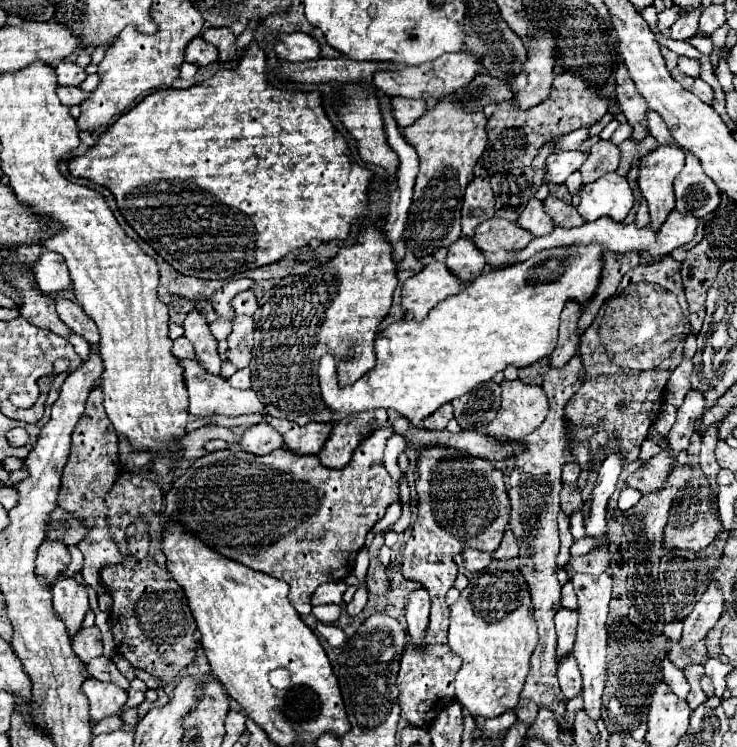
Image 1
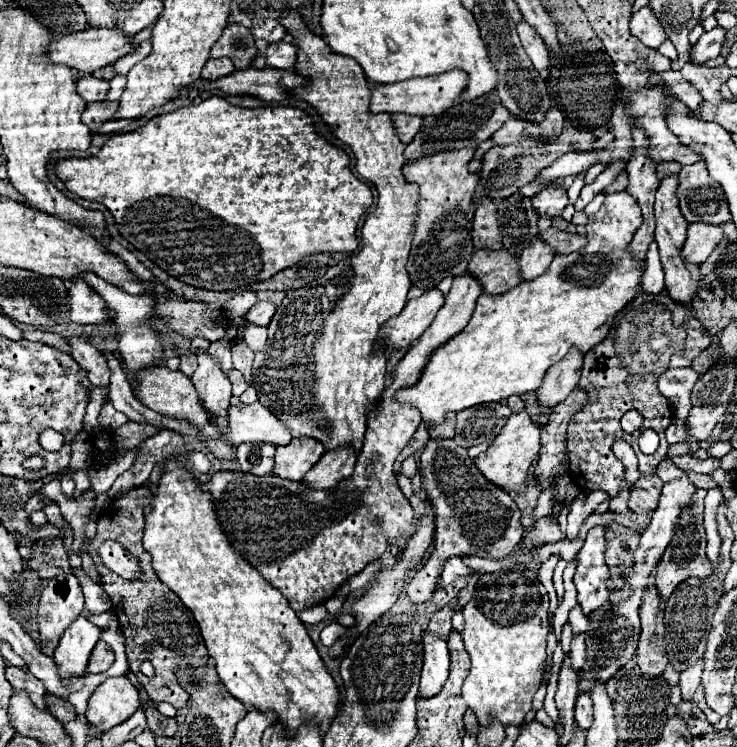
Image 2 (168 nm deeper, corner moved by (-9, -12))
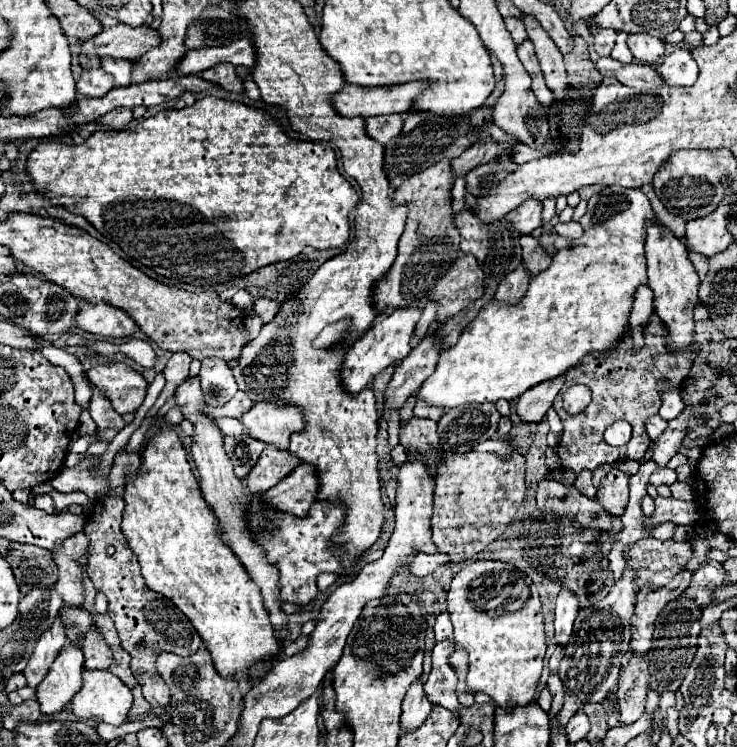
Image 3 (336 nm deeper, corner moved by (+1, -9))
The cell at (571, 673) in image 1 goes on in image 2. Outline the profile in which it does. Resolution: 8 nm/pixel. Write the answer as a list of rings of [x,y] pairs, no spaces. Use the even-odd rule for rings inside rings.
[[[582,694],[576,700],[576,724],[582,730],[588,730],[592,726],[592,700],[588,694]]]

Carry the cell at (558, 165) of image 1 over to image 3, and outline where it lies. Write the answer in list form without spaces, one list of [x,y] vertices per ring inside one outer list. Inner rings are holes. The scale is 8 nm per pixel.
[[[528,197],[520,207],[510,211],[506,219],[512,221],[522,235],[532,233],[536,227],[542,225],[542,203],[534,197]]]

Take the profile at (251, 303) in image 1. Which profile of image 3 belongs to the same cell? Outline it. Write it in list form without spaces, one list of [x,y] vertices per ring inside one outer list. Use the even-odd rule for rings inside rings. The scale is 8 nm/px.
[[[256,299],[254,301],[254,313],[264,321],[272,321],[274,315],[278,311],[278,301],[272,301],[272,299]]]

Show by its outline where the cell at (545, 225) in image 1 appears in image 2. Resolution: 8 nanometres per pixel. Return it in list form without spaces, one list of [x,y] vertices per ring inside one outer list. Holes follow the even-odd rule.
[[[538,236],[536,240],[524,248],[522,256],[518,258],[518,264],[520,264],[520,278],[522,280],[534,280],[538,278],[540,274],[546,272],[546,268],[550,266],[554,258],[554,252],[548,244],[544,244]]]

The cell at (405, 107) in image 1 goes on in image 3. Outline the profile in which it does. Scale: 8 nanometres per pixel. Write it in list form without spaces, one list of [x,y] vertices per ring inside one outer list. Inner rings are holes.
[[[400,113],[378,115],[378,117],[366,119],[366,133],[380,143],[392,141],[394,137],[398,137],[400,131],[402,131],[402,115]]]

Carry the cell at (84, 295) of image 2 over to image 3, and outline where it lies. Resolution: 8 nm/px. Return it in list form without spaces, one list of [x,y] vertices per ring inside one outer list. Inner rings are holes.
[[[82,301],[74,321],[76,321],[76,327],[94,335],[110,337],[110,339],[128,337],[136,329],[134,319],[126,311],[104,301],[98,301],[98,303]]]

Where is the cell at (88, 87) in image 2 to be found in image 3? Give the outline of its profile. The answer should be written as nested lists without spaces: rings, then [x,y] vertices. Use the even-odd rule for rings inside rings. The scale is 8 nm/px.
[[[104,69],[84,71],[76,79],[76,91],[78,91],[78,95],[84,95],[84,97],[102,97],[112,87],[114,87],[114,81]]]

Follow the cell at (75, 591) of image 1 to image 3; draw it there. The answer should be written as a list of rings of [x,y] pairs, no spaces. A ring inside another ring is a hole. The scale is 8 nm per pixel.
[[[76,643],[66,645],[54,659],[44,681],[36,687],[42,713],[58,713],[66,703],[70,703],[76,689],[82,687],[82,669],[82,647]]]

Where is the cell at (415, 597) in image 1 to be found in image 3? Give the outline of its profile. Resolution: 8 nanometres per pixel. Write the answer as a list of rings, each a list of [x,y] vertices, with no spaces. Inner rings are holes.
[[[416,679],[408,687],[408,693],[402,703],[402,717],[400,717],[402,729],[406,731],[406,729],[416,729],[418,725],[422,725],[422,721],[426,719],[430,709],[432,709],[432,703],[428,701],[428,697],[424,693],[424,681]]]

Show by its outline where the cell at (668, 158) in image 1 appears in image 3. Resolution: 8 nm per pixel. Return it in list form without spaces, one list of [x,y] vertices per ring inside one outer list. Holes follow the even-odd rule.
[[[646,223],[646,259],[648,259],[648,287],[654,291],[654,311],[670,331],[668,349],[682,349],[694,339],[692,309],[698,299],[698,275],[688,259],[686,245],[662,223]]]

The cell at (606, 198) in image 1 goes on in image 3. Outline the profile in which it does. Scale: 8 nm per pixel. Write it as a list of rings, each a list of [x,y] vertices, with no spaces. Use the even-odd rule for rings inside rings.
[[[614,185],[592,195],[588,211],[580,219],[584,235],[572,247],[560,249],[550,267],[530,279],[528,293],[518,303],[488,301],[478,317],[462,331],[458,343],[440,355],[436,371],[418,389],[416,399],[446,409],[466,403],[496,403],[498,399],[512,401],[540,381],[566,373],[572,365],[578,365],[586,353],[604,351],[616,345],[628,325],[636,287],[648,283],[644,257],[644,223],[648,219],[656,221],[650,201],[640,189]]]

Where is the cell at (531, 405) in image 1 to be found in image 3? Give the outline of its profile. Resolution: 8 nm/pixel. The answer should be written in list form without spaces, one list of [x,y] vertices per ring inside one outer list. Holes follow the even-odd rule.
[[[512,435],[496,437],[500,443],[510,447],[510,457],[504,459],[496,453],[476,453],[468,451],[464,455],[452,455],[444,461],[444,465],[438,467],[436,475],[436,489],[434,489],[434,515],[432,515],[432,541],[442,553],[450,555],[452,563],[464,561],[474,557],[478,551],[486,549],[488,543],[492,543],[512,521],[516,509],[520,507],[524,499],[524,455],[514,449]]]

